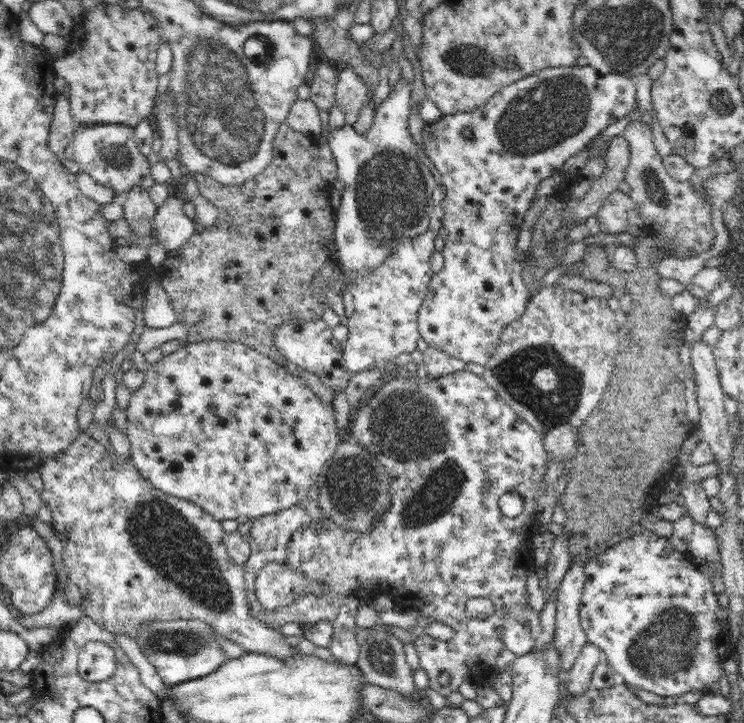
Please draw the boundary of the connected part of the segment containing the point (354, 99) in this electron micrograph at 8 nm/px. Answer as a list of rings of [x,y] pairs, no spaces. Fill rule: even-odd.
[[[351,66],[338,71],[335,104],[344,113],[344,122],[353,125],[358,114],[369,102],[369,90]]]

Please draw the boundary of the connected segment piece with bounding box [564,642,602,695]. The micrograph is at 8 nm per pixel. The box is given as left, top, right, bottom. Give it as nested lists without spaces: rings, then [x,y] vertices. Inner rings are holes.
[[[587,642],[580,654],[576,657],[572,668],[564,673],[567,688],[573,695],[582,695],[590,688],[594,668],[600,662],[600,652],[602,650]]]

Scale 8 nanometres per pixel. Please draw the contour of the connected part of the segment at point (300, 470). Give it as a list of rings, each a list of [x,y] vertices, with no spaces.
[[[202,340],[179,347],[172,354],[163,355],[154,366],[149,366],[149,370],[145,371],[144,382],[136,392],[131,393],[125,412],[126,432],[131,442],[130,459],[140,474],[158,491],[198,504],[198,507],[220,522],[235,520],[240,516],[247,516],[249,520],[254,520],[301,504],[306,500],[310,488],[317,482],[326,461],[332,458],[342,441],[337,430],[333,407],[320,402],[314,391],[308,384],[305,385],[300,377],[290,373],[286,367],[273,361],[269,356],[252,348],[246,340],[229,343],[222,340]]]

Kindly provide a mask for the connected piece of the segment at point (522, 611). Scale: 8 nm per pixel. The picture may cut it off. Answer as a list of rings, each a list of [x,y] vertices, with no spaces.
[[[526,604],[510,607],[506,612],[502,626],[503,644],[518,657],[525,656],[540,636],[540,614]]]

